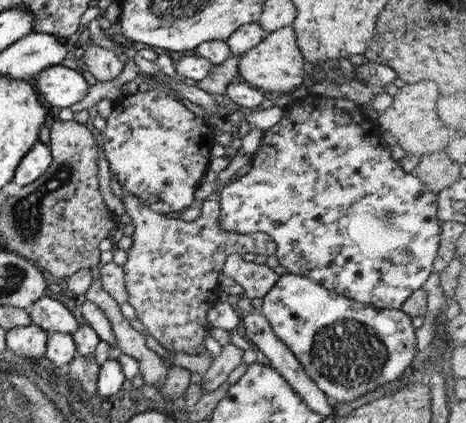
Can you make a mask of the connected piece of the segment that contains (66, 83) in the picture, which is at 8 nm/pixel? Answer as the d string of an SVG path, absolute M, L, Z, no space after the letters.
M70 64L53 65L36 73L33 84L38 100L52 107L70 107L86 97L89 85Z

